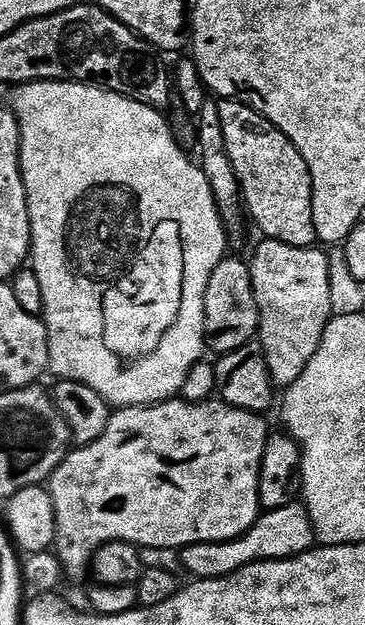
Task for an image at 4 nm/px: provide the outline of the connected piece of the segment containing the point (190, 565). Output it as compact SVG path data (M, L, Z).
M294 502L282 508L270 508L258 516L251 530L237 540L227 542L199 542L180 549L186 573L193 580L218 580L235 574L261 560L289 560L314 547L313 523L304 503Z

